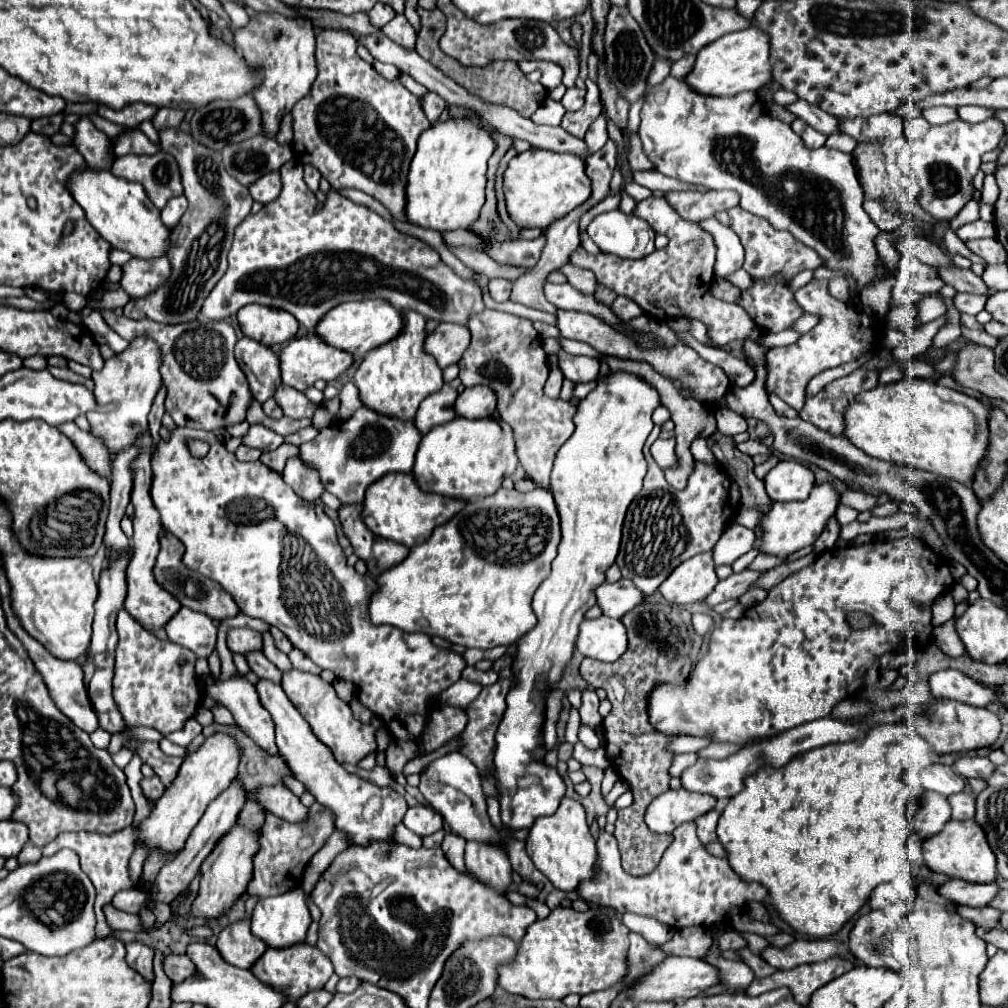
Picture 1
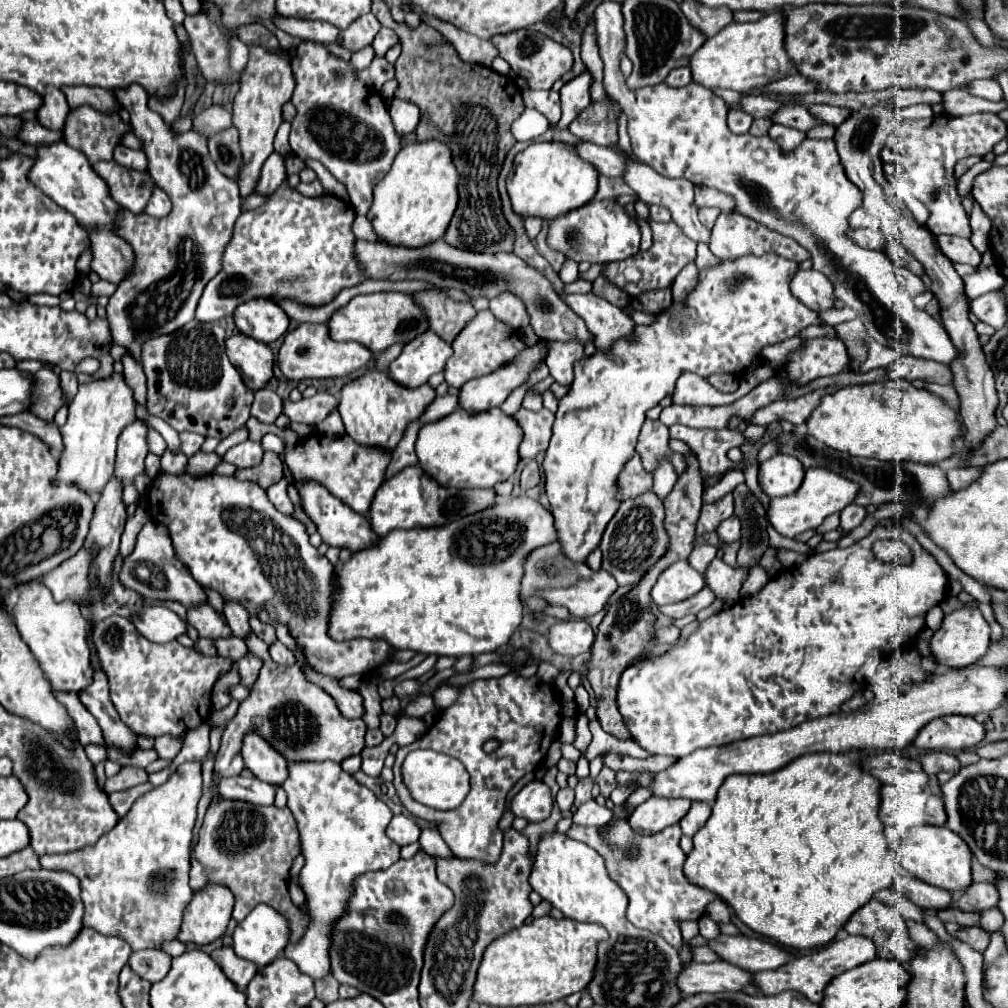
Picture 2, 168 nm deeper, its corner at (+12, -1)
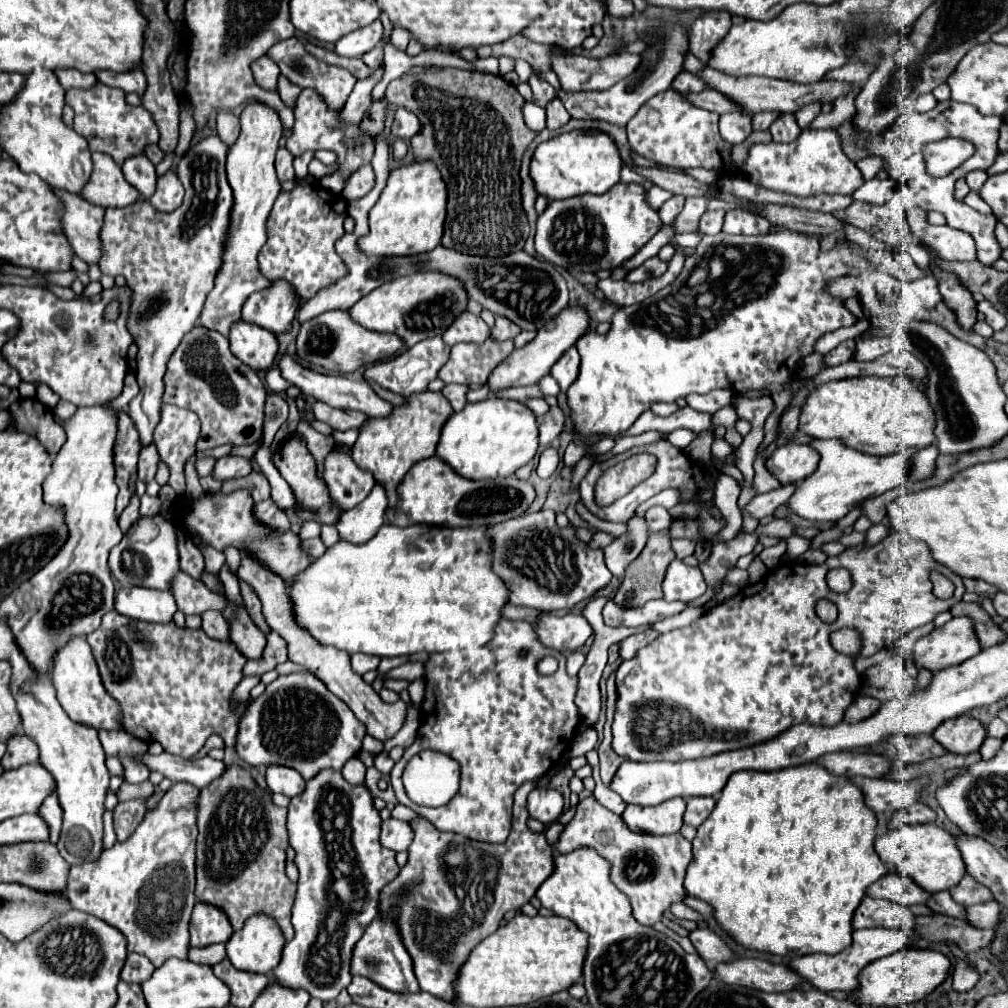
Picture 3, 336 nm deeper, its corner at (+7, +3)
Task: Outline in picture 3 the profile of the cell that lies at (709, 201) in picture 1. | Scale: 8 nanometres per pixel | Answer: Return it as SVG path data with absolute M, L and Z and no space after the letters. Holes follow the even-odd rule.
M715 210L715 212L705 212L699 222L699 230L705 234L719 234L723 226L725 210Z

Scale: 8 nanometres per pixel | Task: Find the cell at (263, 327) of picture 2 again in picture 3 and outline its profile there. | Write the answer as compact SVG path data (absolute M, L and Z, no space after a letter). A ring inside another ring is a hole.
M285 280L271 282L269 288L255 292L243 306L243 320L271 330L273 334L289 332L299 310L299 296Z

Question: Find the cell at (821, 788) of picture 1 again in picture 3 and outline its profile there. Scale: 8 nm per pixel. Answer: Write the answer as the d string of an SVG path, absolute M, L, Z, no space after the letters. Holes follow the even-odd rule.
M803 764L797 768L785 768L779 772L745 770L745 772L731 774L729 782L725 784L725 788L715 804L715 810L711 812L707 822L697 828L697 836L693 840L693 860L687 866L687 876L685 876L685 890L689 896L707 902L713 908L713 918L717 920L721 930L727 932L737 944L741 944L747 950L767 952L767 954L775 954L775 956L787 956L791 952L795 952L797 956L815 954L815 952L837 954L851 946L851 932L853 932L851 918L853 918L855 908L863 900L865 890L873 882L877 882L883 874L887 874L887 868L883 866L883 862L879 860L879 856L873 848L875 826L877 826L877 818L875 818L873 810L869 810L865 806L865 802L861 798L861 790L857 790L857 786L849 778L833 776L817 764Z

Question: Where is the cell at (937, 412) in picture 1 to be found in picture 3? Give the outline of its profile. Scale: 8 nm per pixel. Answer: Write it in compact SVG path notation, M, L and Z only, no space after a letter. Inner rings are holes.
M859 376L833 380L811 390L801 406L799 430L811 438L837 438L865 454L887 456L907 448L925 448L935 442L935 414L923 390L905 376Z

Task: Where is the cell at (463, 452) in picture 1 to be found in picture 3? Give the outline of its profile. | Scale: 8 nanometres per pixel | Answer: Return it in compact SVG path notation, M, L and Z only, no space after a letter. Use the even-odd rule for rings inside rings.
M487 398L483 402L467 404L461 412L455 412L441 430L441 440L437 444L437 456L445 460L453 470L469 480L483 480L483 478L497 478L497 476L511 476L515 470L525 466L533 460L539 448L539 430L535 414L517 400L499 400Z

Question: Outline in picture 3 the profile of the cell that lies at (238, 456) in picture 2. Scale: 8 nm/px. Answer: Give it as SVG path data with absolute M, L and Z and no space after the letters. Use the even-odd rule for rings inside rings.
M223 456L217 460L211 476L219 482L231 480L231 478L241 478L251 472L251 460L249 458L237 458L237 456Z

